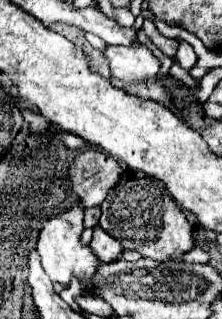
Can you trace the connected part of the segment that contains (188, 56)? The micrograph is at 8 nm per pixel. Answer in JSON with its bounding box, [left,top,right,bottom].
[173,39,197,71]

